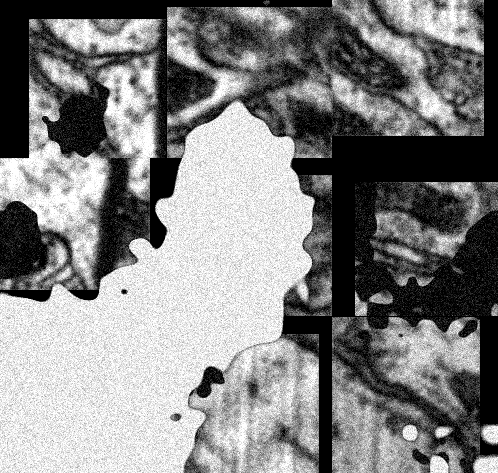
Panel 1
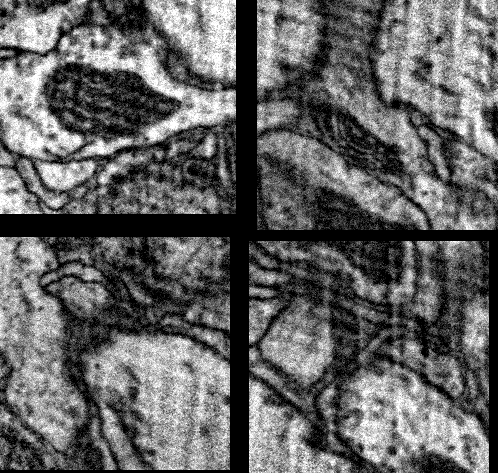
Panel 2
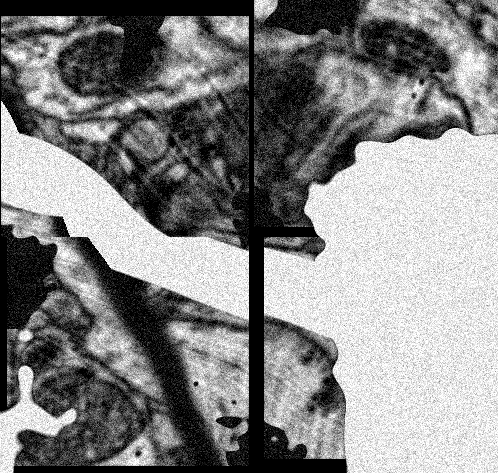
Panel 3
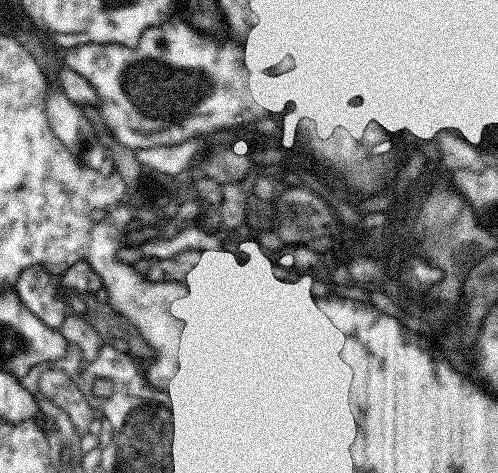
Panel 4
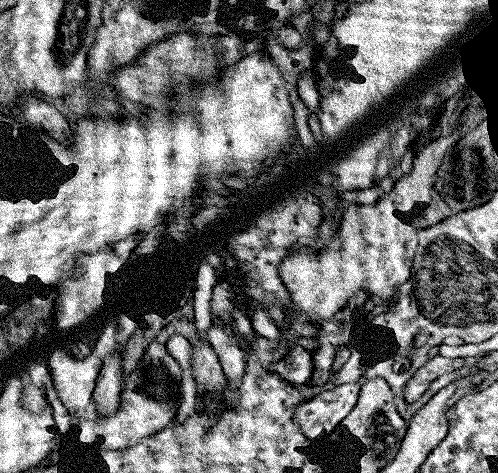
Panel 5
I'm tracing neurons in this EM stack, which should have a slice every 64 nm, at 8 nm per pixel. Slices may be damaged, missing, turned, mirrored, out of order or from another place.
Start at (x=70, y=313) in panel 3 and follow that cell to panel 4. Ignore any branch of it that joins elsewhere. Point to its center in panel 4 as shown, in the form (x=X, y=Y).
(x=107, y=322)

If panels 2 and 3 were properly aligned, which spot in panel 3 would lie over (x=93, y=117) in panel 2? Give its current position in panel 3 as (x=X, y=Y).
(x=111, y=83)

